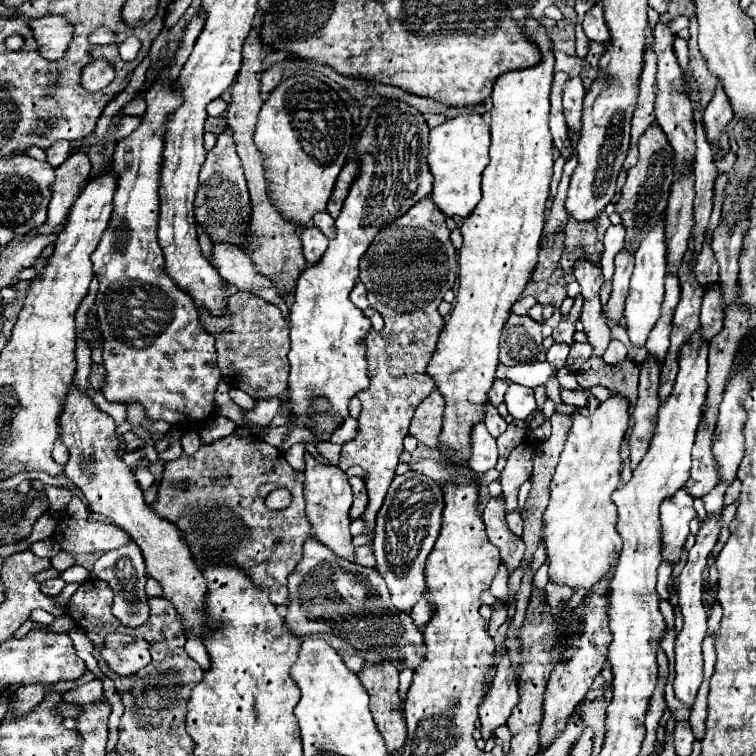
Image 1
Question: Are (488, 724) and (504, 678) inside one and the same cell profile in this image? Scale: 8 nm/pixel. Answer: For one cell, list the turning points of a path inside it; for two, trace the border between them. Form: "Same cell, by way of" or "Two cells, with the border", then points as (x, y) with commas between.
Same cell, by way of (497, 700)

